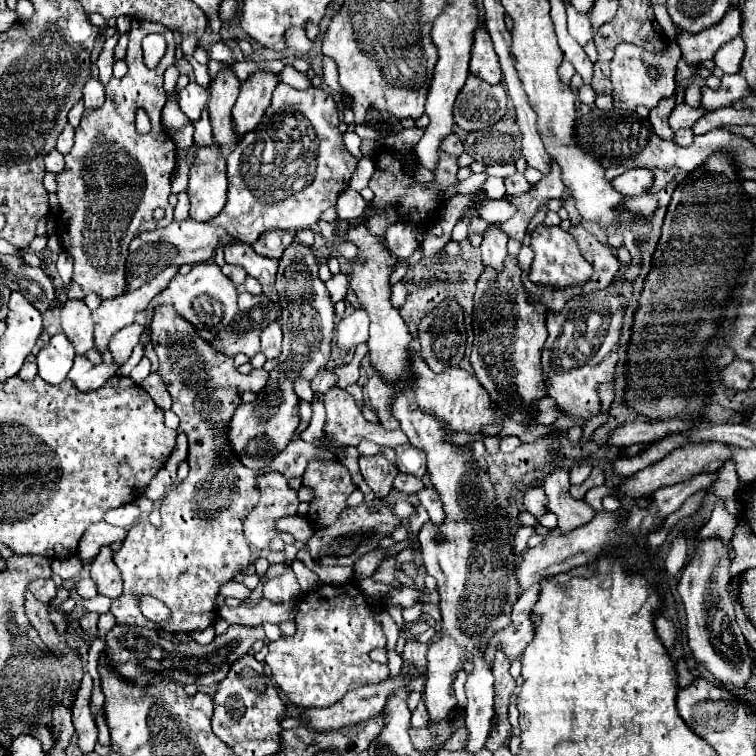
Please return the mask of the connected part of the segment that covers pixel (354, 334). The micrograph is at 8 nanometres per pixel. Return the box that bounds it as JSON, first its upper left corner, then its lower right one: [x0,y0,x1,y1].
[336,309,368,351]

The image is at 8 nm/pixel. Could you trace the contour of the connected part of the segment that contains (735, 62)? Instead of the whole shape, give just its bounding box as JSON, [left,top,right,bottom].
[714,37,744,73]

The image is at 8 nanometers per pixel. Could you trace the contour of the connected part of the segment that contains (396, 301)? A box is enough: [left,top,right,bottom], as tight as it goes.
[390,281,406,309]

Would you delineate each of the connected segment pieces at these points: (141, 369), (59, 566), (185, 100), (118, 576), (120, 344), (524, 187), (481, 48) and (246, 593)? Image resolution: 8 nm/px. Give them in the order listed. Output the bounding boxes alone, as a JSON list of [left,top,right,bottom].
[[130,356,151,385],[51,555,80,579],[180,81,210,121],[90,547,122,599],[110,323,144,365],[504,171,530,195],[470,27,502,85],[220,581,250,599]]

